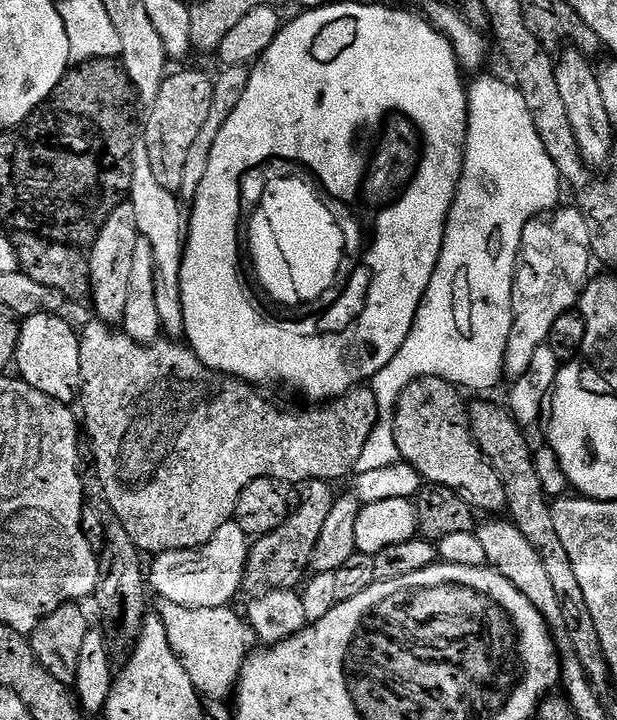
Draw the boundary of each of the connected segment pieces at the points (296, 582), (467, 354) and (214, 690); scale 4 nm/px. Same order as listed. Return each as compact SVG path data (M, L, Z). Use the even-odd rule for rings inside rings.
M304 480L295 489L294 496L300 501L295 501L294 507L289 511L288 518L282 522L282 526L278 526L278 530L274 530L270 534L259 537L251 545L248 553L248 568L244 572L244 578L247 587L255 590L296 590L305 583L306 575L309 571L311 555L314 554L314 548L321 537L322 526L325 525L326 518L330 515L330 510L337 500L337 493L332 493L333 485L327 480Z
M477 75L473 79L477 80L473 84L471 81L467 85L468 133L466 134L466 146L464 147L464 169L460 175L460 185L456 191L456 197L444 227L444 241L442 242L442 250L438 258L438 266L430 278L430 286L426 286L426 294L418 306L418 314L414 318L414 326L410 330L408 340L402 342L400 355L390 358L390 362L386 362L386 366L382 366L382 370L378 370L378 374L372 377L370 381L370 387L374 394L374 402L378 402L378 422L370 434L370 442L366 442L366 447L362 449L362 454L358 458L355 466L357 473L362 473L366 470L382 470L391 464L401 463L400 455L398 454L398 442L394 442L394 414L398 406L398 398L402 394L402 390L406 390L406 386L410 386L410 382L414 382L423 376L437 376L443 380L449 380L451 384L457 385L461 389L467 390L467 388L473 388L476 394L488 394L491 393L488 391L499 380L502 380L506 342L510 338L510 326L512 325L512 279L516 277L516 256L520 253L522 230L532 220L553 211L561 203L560 188L562 189L562 181L560 179L560 172L554 166L550 154L546 154L546 146L542 146L542 138L538 138L538 130L534 126L534 118L526 106L526 98L522 98L522 94L516 88L515 83L509 82L507 79L505 79L506 81L499 80L496 76L484 75Z
M161 599L158 615L160 621L166 626L166 634L170 638L170 646L176 657L182 662L186 674L190 674L190 682L194 682L197 692L205 701L224 700L236 691L236 684L240 681L242 666L248 661L250 649L254 644L254 637L248 621L243 615L235 612L235 607L223 608L187 608L178 606L174 602Z

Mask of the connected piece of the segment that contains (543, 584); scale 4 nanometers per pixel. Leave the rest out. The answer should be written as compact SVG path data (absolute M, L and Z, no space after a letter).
M488 518L484 525L475 529L478 541L482 542L482 547L486 552L487 567L495 568L508 582L514 582L526 598L542 614L549 627L558 628L563 625L564 615L562 614L562 602L558 598L558 590L550 583L550 577L542 563L542 558L534 551L534 546L530 546L530 541L514 526L508 518Z

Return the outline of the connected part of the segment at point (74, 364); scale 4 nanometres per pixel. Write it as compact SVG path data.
M54 312L23 317L14 368L20 371L19 379L34 386L34 390L42 390L42 394L50 394L50 398L72 406L77 403L81 386L80 338L77 329L72 329L62 317Z

